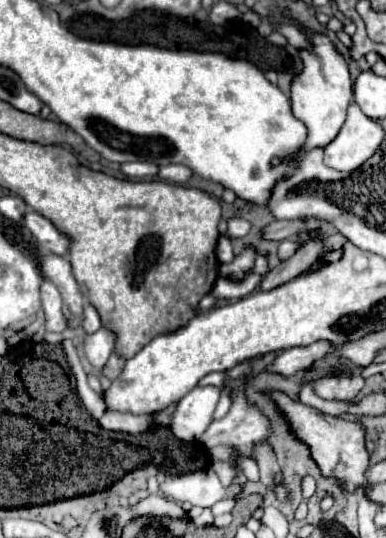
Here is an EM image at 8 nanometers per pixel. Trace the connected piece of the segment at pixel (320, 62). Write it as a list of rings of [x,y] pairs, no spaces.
[[[300,26],[300,32],[312,44],[312,48],[300,48],[298,56],[304,68],[294,76],[290,88],[292,100],[292,114],[302,120],[308,128],[308,138],[304,144],[304,152],[314,146],[326,146],[332,142],[346,120],[346,108],[352,102],[352,80],[348,70],[348,60],[336,48],[336,44],[322,32],[314,32],[306,26]]]

